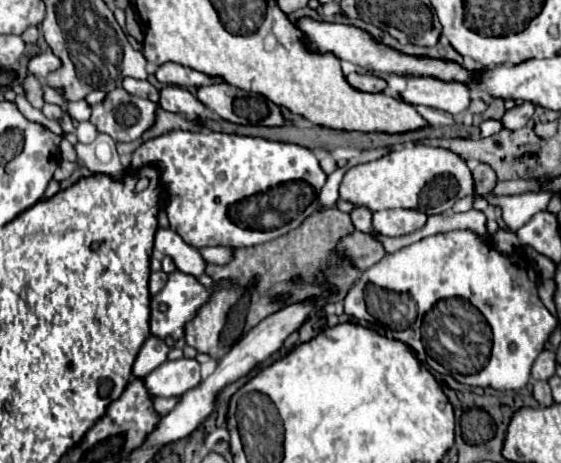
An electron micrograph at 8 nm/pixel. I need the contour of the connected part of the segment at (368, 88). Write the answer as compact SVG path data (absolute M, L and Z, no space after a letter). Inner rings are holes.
M348 74L346 80L356 88L356 90L362 90L362 92L384 92L386 90L386 80L384 78L378 78L374 74Z

